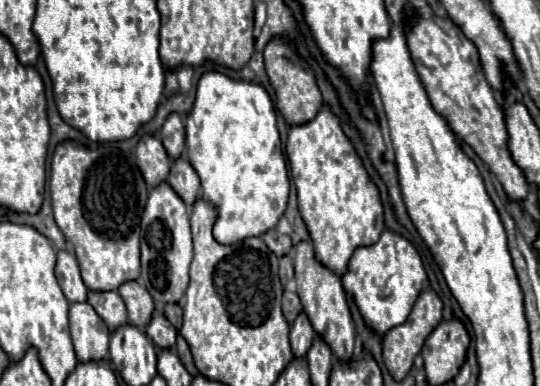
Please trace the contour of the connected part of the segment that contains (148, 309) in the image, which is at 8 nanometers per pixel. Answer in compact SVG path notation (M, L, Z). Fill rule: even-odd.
M126 282L118 288L118 294L122 296L122 300L126 304L128 322L134 324L136 328L144 330L154 312L154 300L146 292L146 288L140 286L138 282Z

